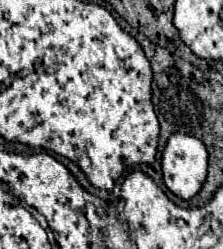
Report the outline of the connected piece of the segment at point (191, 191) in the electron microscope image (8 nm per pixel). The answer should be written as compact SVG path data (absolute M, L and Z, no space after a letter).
M175 133L163 149L161 167L167 189L179 199L191 199L207 179L207 149L197 137Z

